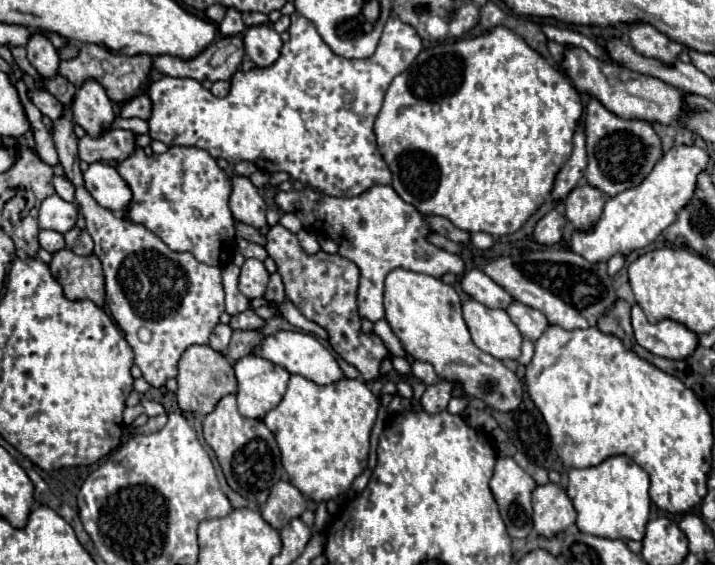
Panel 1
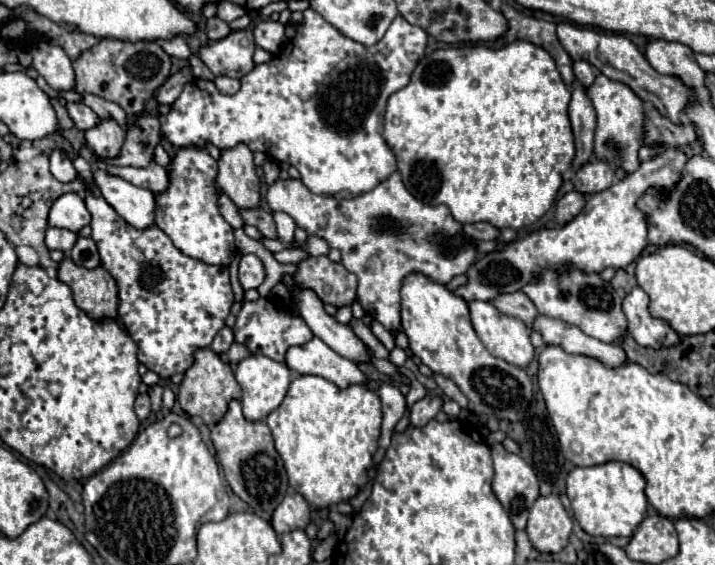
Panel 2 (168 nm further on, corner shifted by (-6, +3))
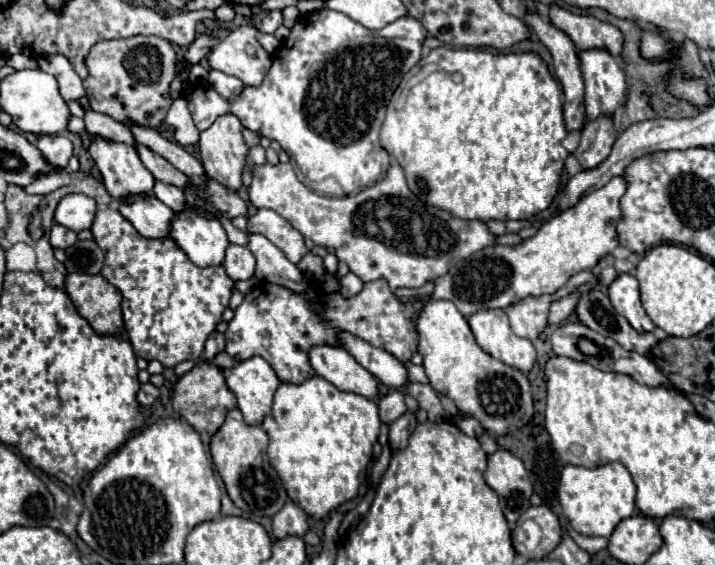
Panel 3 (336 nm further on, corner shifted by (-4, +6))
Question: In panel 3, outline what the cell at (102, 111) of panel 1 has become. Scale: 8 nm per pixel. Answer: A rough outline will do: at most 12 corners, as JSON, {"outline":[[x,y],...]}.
{"outline":[[128,144],[90,154],[112,200],[150,196],[156,178]]}

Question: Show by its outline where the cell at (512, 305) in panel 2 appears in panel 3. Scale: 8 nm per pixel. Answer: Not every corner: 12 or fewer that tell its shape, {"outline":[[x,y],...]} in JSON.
{"outline":[[578,272],[554,294],[526,298],[506,310],[510,328],[536,340],[548,328],[550,304],[570,294],[592,272]]}

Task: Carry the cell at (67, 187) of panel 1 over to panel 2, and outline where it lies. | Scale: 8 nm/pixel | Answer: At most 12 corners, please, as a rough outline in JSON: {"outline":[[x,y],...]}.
{"outline":[[58,149],[50,155],[50,173],[62,183],[78,175],[72,161]]}

